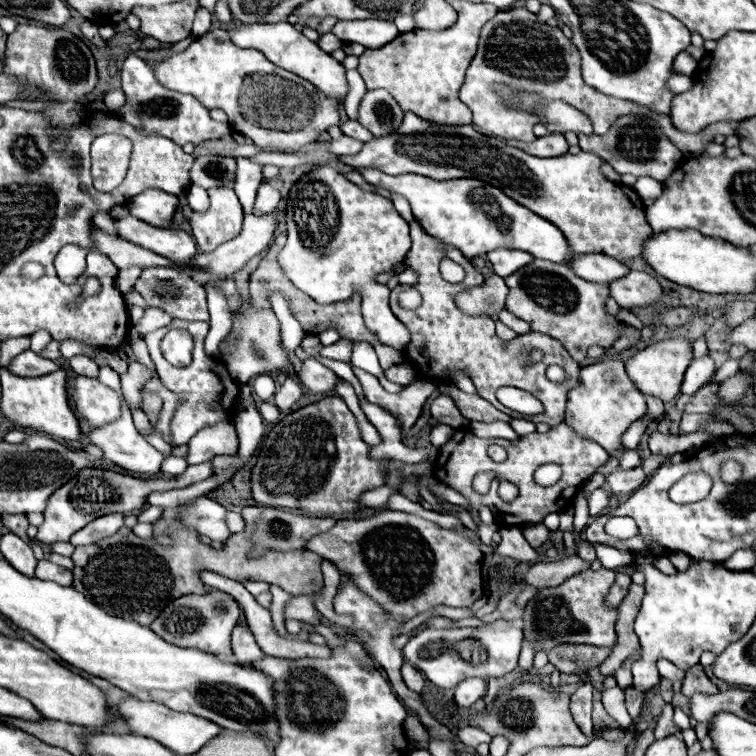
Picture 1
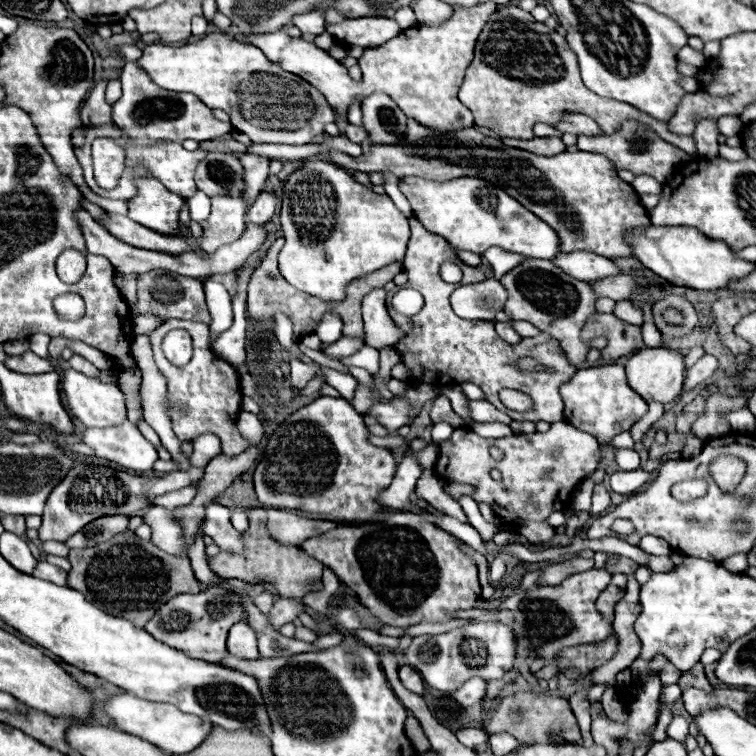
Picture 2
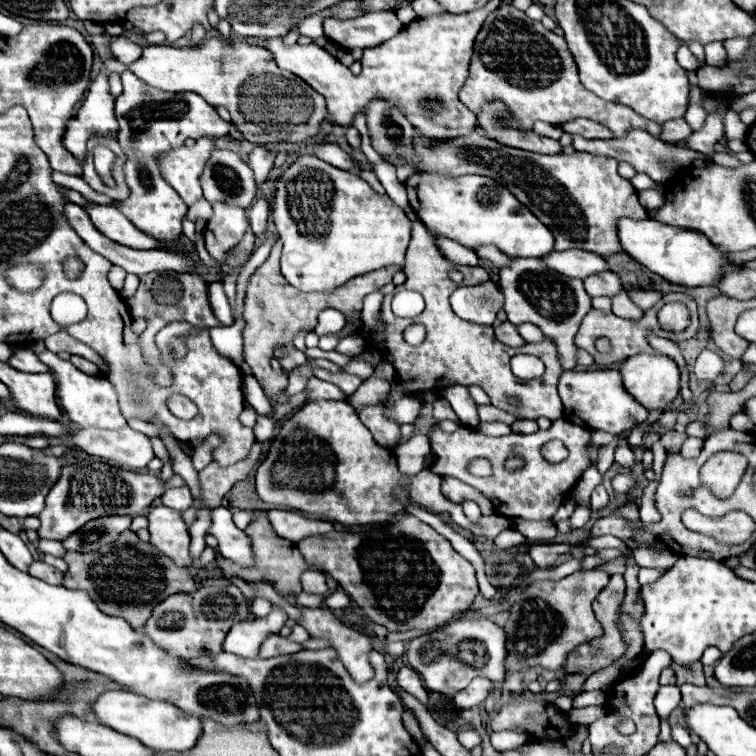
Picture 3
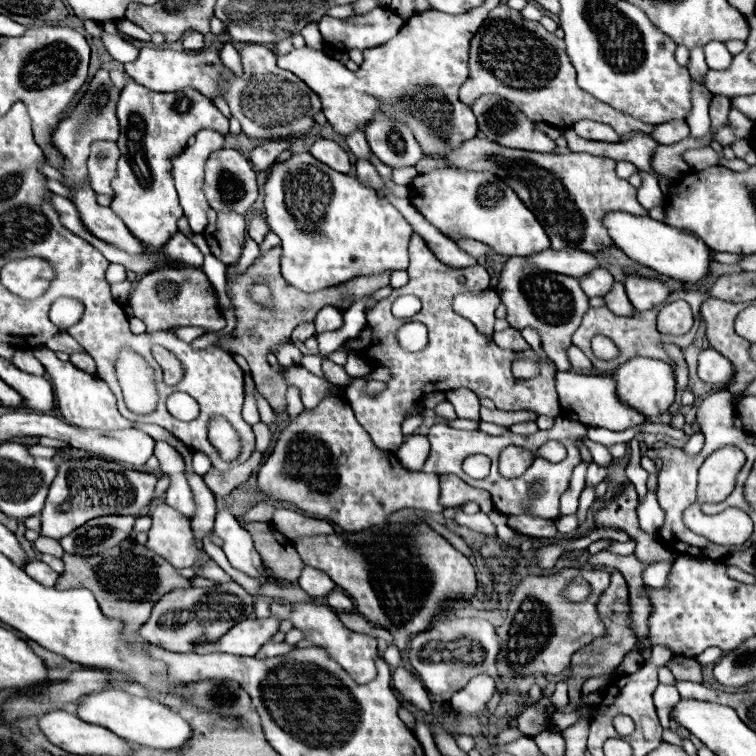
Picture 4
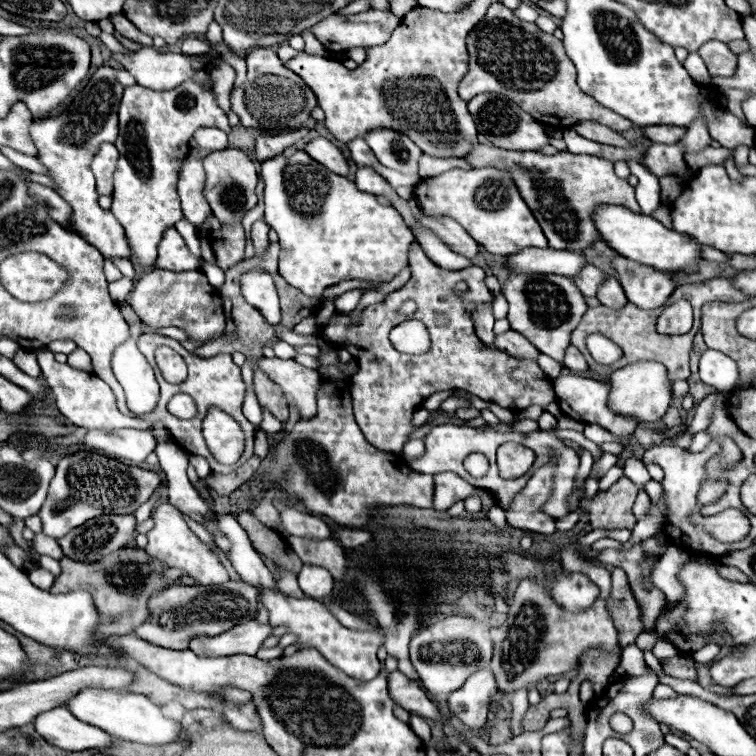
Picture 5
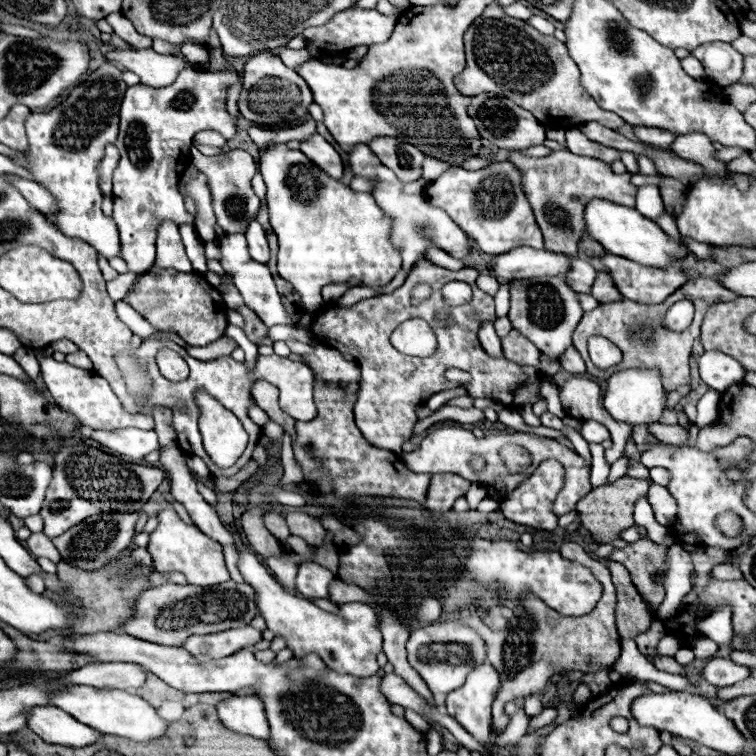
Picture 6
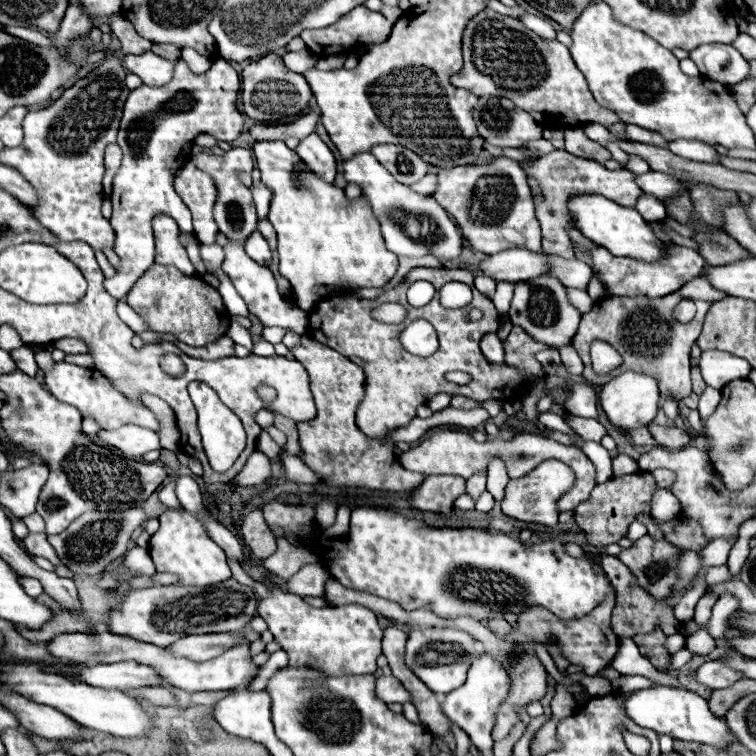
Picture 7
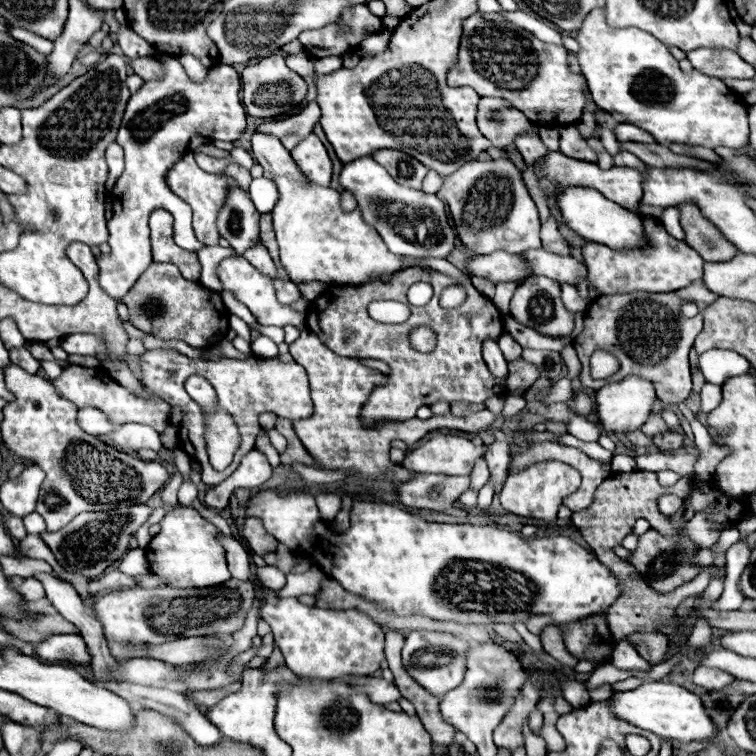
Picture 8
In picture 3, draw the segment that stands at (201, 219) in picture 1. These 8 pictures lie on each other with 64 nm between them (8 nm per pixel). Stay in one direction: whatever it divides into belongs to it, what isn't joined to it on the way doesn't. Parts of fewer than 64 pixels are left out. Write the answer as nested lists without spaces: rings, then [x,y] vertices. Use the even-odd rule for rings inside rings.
[[[214,202],[212,208],[214,214],[204,226],[204,242],[210,256],[220,258],[224,250],[232,250],[232,246],[242,240],[244,232],[248,230],[248,220],[246,210],[240,206]]]

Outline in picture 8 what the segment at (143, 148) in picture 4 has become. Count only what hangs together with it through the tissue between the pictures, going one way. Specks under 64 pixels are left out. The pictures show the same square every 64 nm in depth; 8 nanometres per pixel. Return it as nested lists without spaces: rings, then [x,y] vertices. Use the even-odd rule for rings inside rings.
[[[168,60],[168,76],[156,82],[146,82],[136,94],[130,96],[122,126],[116,142],[124,148],[124,172],[116,180],[112,190],[114,216],[108,220],[110,230],[110,254],[98,258],[100,286],[104,292],[120,300],[140,278],[140,274],[152,264],[148,218],[154,210],[162,208],[174,216],[176,244],[184,250],[200,250],[202,242],[196,240],[192,230],[192,208],[178,198],[166,184],[168,170],[190,150],[190,136],[200,134],[210,140],[234,142],[244,134],[246,112],[240,104],[240,76],[238,72],[218,62],[210,68],[202,82],[188,78],[184,66],[176,60]]]

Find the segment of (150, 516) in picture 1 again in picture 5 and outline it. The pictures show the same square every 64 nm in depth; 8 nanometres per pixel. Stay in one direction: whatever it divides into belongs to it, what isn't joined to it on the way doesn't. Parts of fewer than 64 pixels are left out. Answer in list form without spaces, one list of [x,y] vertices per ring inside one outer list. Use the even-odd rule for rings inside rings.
[[[160,504],[152,512],[152,518],[154,518],[154,528],[148,532],[148,544],[146,544],[148,554],[152,554],[154,558],[160,558],[170,568],[186,570],[188,576],[198,580],[202,586],[206,586],[206,584],[224,584],[224,582],[230,580],[228,572],[218,562],[218,558],[210,552],[210,548],[206,544],[202,544],[200,538],[188,528],[188,524],[186,524],[180,510],[176,510],[172,504]]]

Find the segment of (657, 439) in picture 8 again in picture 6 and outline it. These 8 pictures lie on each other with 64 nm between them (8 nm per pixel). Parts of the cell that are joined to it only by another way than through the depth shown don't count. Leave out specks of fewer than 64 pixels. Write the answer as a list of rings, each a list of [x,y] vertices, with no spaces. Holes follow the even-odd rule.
[[[659,422],[648,425],[648,429],[661,443],[666,445],[682,445],[688,439],[688,431],[682,426],[660,424]]]

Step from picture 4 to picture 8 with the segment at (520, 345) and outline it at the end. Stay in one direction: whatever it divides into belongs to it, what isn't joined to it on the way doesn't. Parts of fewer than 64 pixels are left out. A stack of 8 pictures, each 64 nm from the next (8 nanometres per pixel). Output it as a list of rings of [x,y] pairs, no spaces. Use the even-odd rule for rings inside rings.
[[[576,314],[576,326],[574,326],[574,334],[568,336],[566,340],[552,340],[552,338],[544,338],[542,334],[536,334],[532,328],[526,328],[522,324],[518,324],[514,318],[504,316],[504,326],[508,330],[508,334],[514,338],[516,344],[520,344],[522,348],[528,350],[562,350],[564,346],[570,346],[570,342],[576,338],[576,334],[580,334],[582,330],[582,318],[584,314]],[[524,358],[510,360],[508,362],[508,392],[514,396],[520,396],[524,390],[528,390],[538,380],[538,370],[534,364],[526,362]]]

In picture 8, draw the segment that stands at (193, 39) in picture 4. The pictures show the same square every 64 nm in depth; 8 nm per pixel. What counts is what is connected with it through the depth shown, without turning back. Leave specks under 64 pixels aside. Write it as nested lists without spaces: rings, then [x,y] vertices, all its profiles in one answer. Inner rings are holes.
[[[182,54],[178,60],[186,66],[186,72],[188,72],[190,78],[200,80],[200,78],[204,78],[204,74],[208,72],[208,68],[204,68],[202,62],[200,62],[196,56],[192,56],[192,54]]]

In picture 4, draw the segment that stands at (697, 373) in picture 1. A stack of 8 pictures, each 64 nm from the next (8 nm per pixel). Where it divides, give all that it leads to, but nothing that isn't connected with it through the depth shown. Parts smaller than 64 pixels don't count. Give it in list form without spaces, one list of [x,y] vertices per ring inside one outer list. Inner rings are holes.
[[[708,348],[700,352],[698,358],[698,376],[704,382],[710,384],[720,384],[720,382],[730,382],[732,380],[732,364],[726,360],[720,352]]]

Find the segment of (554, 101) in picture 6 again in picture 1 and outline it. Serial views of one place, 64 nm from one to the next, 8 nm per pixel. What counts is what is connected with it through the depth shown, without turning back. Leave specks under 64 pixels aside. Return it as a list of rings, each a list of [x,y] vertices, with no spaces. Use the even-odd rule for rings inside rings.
[[[512,8],[506,12],[498,12],[490,22],[484,24],[480,42],[478,42],[478,52],[470,68],[466,70],[466,82],[460,88],[460,100],[472,110],[473,124],[490,130],[492,136],[498,136],[504,140],[532,142],[536,139],[533,131],[536,122],[544,120],[534,113],[508,110],[500,102],[500,98],[496,98],[496,92],[492,90],[492,84],[496,82],[522,88],[522,90],[532,90],[544,98],[560,98],[568,102],[570,106],[590,116],[596,134],[606,134],[612,122],[624,114],[644,114],[644,116],[656,118],[660,126],[664,128],[664,134],[668,134],[668,138],[686,154],[702,154],[716,134],[724,134],[724,136],[734,134],[736,122],[710,124],[702,132],[686,134],[676,130],[670,116],[666,114],[656,114],[648,110],[646,106],[600,94],[598,90],[594,90],[582,80],[582,60],[580,60],[580,54],[576,52],[576,46],[562,34],[560,28],[550,28],[544,22],[538,22],[534,18],[536,14],[528,12],[526,8]]]

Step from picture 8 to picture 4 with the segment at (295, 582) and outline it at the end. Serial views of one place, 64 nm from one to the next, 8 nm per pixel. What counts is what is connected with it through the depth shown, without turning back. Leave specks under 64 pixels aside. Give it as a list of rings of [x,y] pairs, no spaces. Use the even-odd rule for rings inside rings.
[[[306,566],[302,570],[302,576],[298,580],[300,588],[306,590],[310,596],[326,596],[334,590],[334,582],[328,578],[328,574],[324,574],[322,570],[312,570],[310,566]]]

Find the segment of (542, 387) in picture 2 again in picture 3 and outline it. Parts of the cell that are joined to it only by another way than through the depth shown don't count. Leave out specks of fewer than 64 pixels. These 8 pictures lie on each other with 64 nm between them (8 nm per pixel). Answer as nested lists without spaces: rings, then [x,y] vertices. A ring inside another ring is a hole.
[[[412,220],[412,240],[410,240],[410,246],[406,252],[404,274],[406,274],[406,282],[400,288],[420,292],[426,300],[426,310],[414,318],[398,318],[390,310],[390,300],[394,294],[384,296],[382,330],[386,334],[386,342],[382,342],[382,350],[380,350],[380,344],[368,346],[368,348],[376,348],[382,356],[388,356],[388,354],[394,356],[392,366],[396,368],[396,372],[400,376],[400,378],[396,376],[398,390],[390,392],[390,398],[386,404],[366,406],[358,412],[360,420],[364,422],[364,426],[368,426],[368,430],[372,432],[374,440],[380,446],[394,448],[394,444],[400,440],[400,426],[394,424],[392,420],[384,418],[384,408],[392,406],[392,402],[402,396],[416,394],[418,390],[442,390],[446,386],[456,386],[456,384],[480,386],[490,396],[492,406],[514,414],[518,420],[538,420],[538,418],[560,420],[562,418],[562,402],[556,392],[556,386],[558,386],[558,380],[560,380],[564,368],[558,360],[556,346],[552,342],[548,342],[548,338],[542,338],[540,342],[534,342],[534,344],[524,344],[520,348],[510,348],[494,338],[492,326],[482,326],[482,324],[460,320],[450,310],[448,298],[450,298],[452,290],[464,286],[476,286],[490,280],[489,273],[484,268],[480,268],[480,266],[454,266],[448,258],[442,256],[438,244],[436,244],[436,238],[422,226],[422,222]],[[450,268],[460,270],[464,274],[464,282],[456,284],[456,282],[448,280]],[[410,324],[424,324],[426,326],[426,340],[420,346],[408,346],[408,342],[402,336],[402,332]],[[516,354],[538,356],[546,364],[546,372],[540,378],[532,378],[532,380],[516,378],[510,370],[510,358]],[[506,394],[518,396],[520,404],[518,406],[508,404]]]

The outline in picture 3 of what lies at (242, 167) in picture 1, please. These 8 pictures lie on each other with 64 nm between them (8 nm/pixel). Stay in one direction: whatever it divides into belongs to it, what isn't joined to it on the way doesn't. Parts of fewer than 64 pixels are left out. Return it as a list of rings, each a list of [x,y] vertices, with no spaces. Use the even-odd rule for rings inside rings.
[[[254,148],[248,156],[248,166],[254,174],[254,180],[256,180],[256,186],[264,184],[268,180],[268,174],[272,170],[272,164],[274,164],[274,154],[268,152],[266,148]]]

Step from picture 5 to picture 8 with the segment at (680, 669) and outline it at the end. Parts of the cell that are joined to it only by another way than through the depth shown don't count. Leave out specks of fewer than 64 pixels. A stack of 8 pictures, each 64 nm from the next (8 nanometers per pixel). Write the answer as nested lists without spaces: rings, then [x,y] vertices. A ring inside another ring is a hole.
[[[644,632],[644,634],[632,634],[628,636],[628,640],[632,644],[636,644],[638,654],[642,658],[648,658],[648,662],[660,664],[666,658],[668,652],[668,636],[660,634],[660,632]]]

